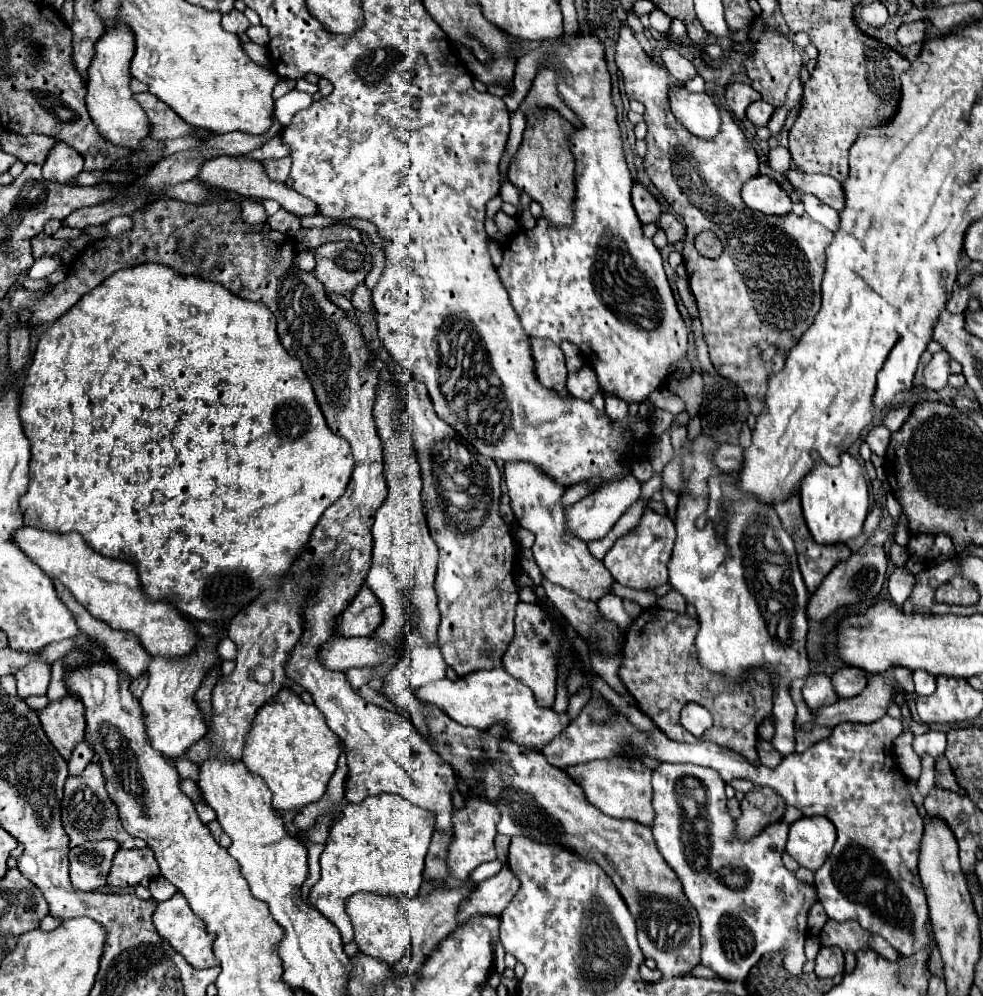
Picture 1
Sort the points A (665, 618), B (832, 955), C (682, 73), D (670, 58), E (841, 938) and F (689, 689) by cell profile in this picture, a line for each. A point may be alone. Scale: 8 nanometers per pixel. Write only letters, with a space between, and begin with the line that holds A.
A F
B
C D
E

